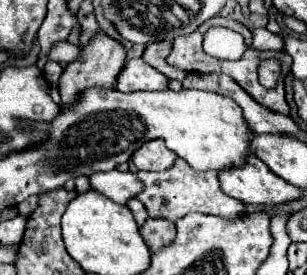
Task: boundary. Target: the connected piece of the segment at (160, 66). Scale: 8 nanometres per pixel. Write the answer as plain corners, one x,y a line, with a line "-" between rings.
155,42
155,44
149,44
147,50
145,50
145,54
143,54
143,60
149,62
151,66
169,79
183,81
188,72
173,68
166,62
171,46
173,46
171,42

